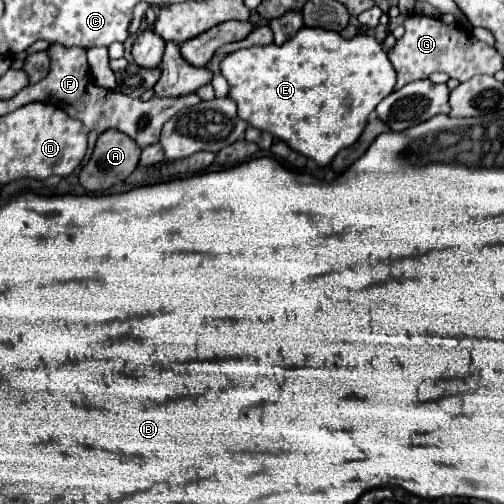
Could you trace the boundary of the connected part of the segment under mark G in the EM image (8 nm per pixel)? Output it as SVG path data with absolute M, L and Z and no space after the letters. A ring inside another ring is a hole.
M411 13L405 19L403 27L405 27L405 35L387 51L387 57L397 71L395 89L401 89L411 81L427 79L435 71L443 71L457 81L467 81L473 75L481 75L481 73L495 75L503 67L503 57L497 53L497 49L485 45L457 23L445 25L437 17Z

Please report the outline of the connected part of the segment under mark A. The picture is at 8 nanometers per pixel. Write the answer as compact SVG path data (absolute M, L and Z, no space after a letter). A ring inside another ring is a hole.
M121 131L99 135L89 163L79 173L79 183L91 193L107 191L127 179L139 161L139 145Z

